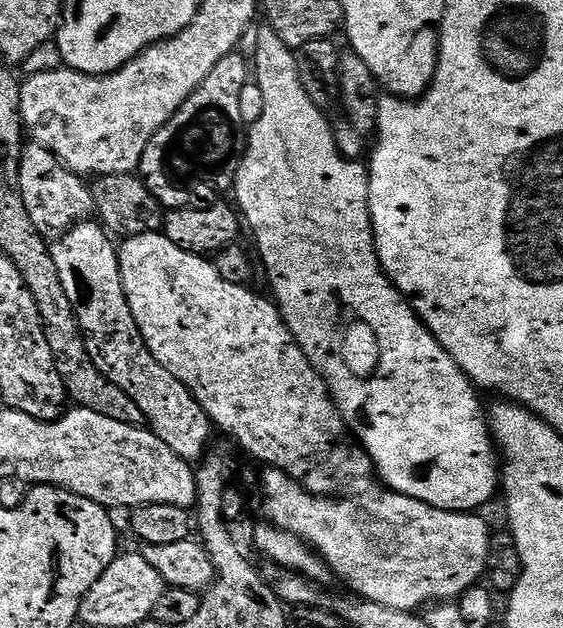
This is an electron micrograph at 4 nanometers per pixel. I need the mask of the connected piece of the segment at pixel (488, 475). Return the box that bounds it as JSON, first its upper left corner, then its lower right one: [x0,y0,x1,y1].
[233,30,501,512]

